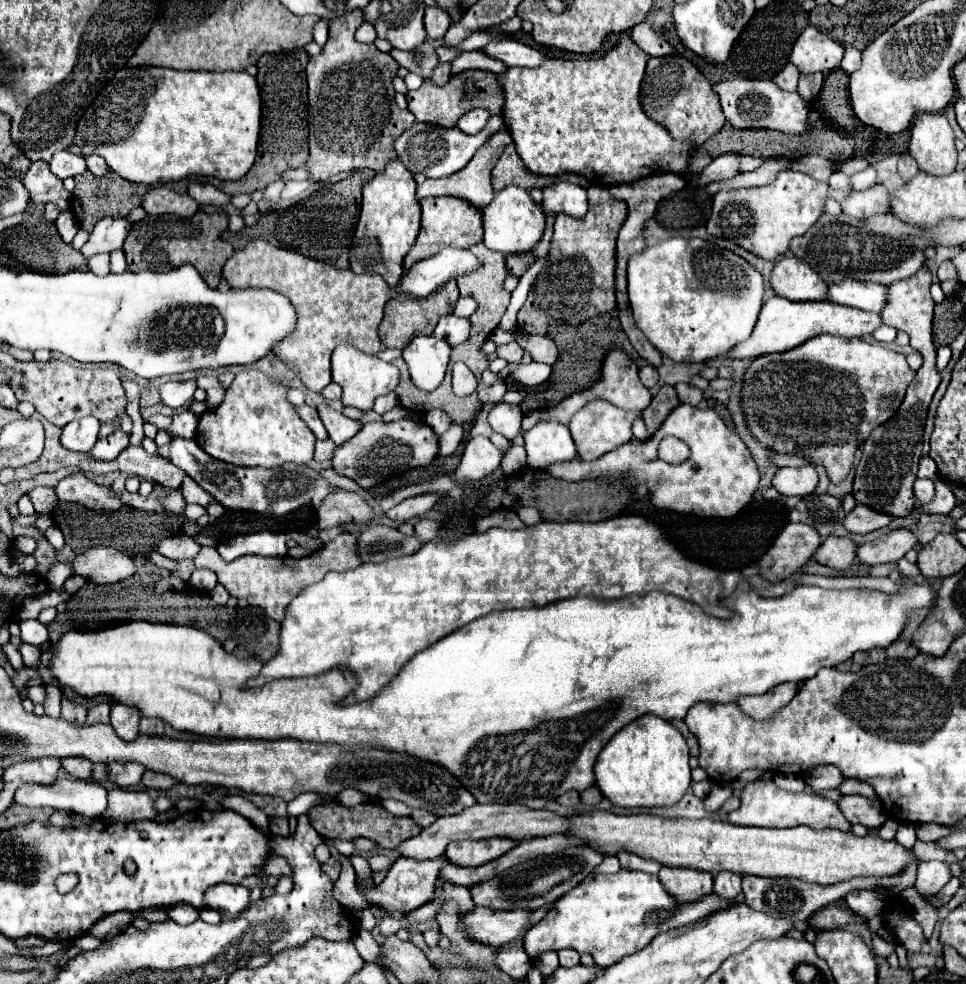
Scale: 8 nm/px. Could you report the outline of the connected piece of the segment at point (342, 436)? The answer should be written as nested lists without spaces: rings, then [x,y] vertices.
[[[320,404],[320,406],[318,406],[318,414],[320,414],[320,418],[322,418],[322,422],[324,422],[330,438],[332,438],[336,444],[346,442],[348,438],[352,438],[352,436],[362,428],[360,422],[346,418],[342,412],[330,408],[328,404]]]

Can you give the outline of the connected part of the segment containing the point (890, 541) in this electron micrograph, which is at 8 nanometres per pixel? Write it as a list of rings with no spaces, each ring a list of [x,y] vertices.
[[[892,530],[884,534],[884,542],[866,542],[858,546],[856,558],[860,564],[868,566],[898,562],[914,546],[916,546],[916,536],[910,530]]]

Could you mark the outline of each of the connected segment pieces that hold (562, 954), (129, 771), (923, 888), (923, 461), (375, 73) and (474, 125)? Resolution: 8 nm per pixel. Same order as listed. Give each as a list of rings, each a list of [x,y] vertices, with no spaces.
[[[560,950],[558,958],[560,958],[560,966],[564,966],[564,968],[572,968],[572,966],[580,964],[580,954],[576,950]]]
[[[110,764],[108,766],[110,780],[118,786],[136,786],[142,782],[142,776],[146,772],[144,766],[140,764]]]
[[[930,860],[930,862],[920,862],[918,864],[918,878],[916,878],[916,890],[928,898],[936,892],[942,890],[950,882],[950,864],[940,862],[940,860]]]
[[[922,456],[922,458],[920,458],[918,476],[920,476],[920,478],[932,478],[932,480],[938,480],[938,474],[936,474],[936,462],[934,462],[930,456]]]
[[[362,10],[350,12],[340,20],[330,20],[330,36],[322,48],[322,56],[310,58],[306,66],[308,76],[308,106],[310,106],[310,158],[306,170],[312,182],[328,180],[340,172],[372,168],[382,172],[390,160],[396,160],[394,140],[414,124],[414,116],[408,110],[400,110],[394,102],[392,78],[396,76],[398,64],[390,54],[380,52],[374,44],[360,44],[354,32],[364,22]]]
[[[476,108],[476,110],[470,110],[468,114],[464,114],[458,122],[456,122],[456,128],[460,128],[464,134],[478,134],[484,124],[488,122],[490,114],[482,108]]]

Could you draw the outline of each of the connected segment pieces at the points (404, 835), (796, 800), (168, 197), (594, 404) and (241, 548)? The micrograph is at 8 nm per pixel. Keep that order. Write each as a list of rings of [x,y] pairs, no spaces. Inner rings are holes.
[[[332,800],[332,802],[326,802],[322,806],[310,808],[308,818],[310,818],[310,824],[314,826],[314,830],[324,838],[352,840],[352,838],[362,836],[362,838],[368,838],[368,840],[372,840],[374,844],[378,844],[380,848],[386,848],[386,850],[392,850],[392,848],[396,848],[396,844],[400,844],[408,838],[414,838],[422,832],[422,828],[416,826],[416,822],[412,818],[392,816],[380,804],[372,804],[372,802],[360,804],[360,806],[354,806],[354,808],[344,808],[336,800]]]
[[[750,782],[742,790],[742,804],[738,810],[728,814],[728,822],[736,826],[764,826],[764,828],[794,828],[794,826],[810,826],[814,830],[836,828],[842,832],[850,830],[850,822],[844,818],[842,810],[830,798],[824,798],[812,790],[804,792],[786,792],[780,790],[774,782]]]
[[[162,186],[142,196],[142,208],[148,214],[176,214],[176,216],[190,218],[196,214],[198,204],[188,194],[176,194]]]
[[[592,400],[592,402],[588,402],[570,420],[570,432],[572,432],[572,438],[576,442],[578,456],[582,460],[596,460],[596,458],[604,456],[606,452],[610,452],[612,448],[618,448],[620,444],[630,442],[632,440],[632,430],[630,430],[632,422],[636,418],[640,418],[640,416],[642,416],[640,412],[618,408],[618,406],[610,404],[608,400]]]
[[[256,532],[256,534],[248,534],[248,536],[238,536],[226,544],[218,544],[218,552],[224,562],[232,562],[244,554],[284,556],[286,554],[286,538],[284,538],[284,534]]]

